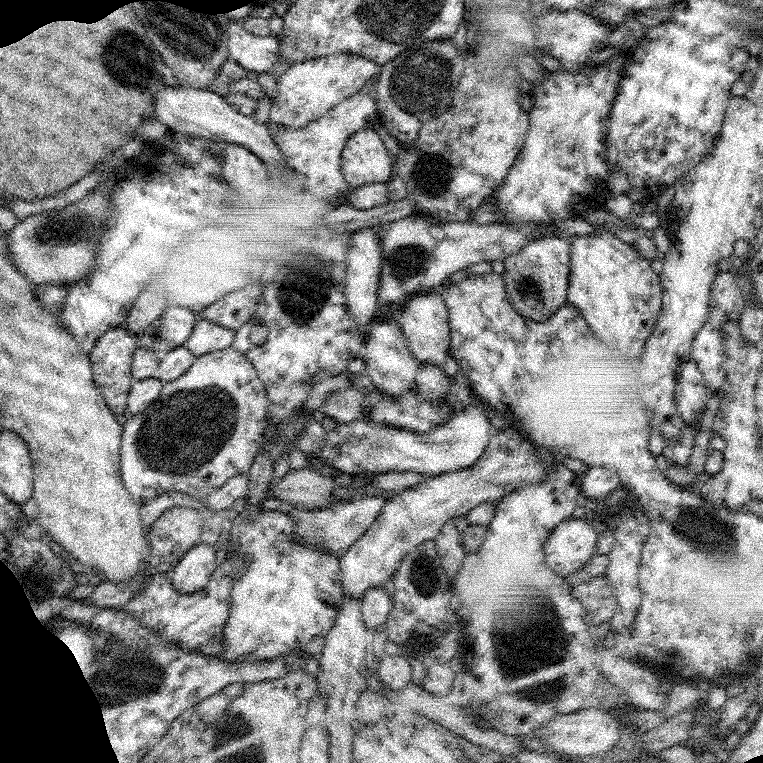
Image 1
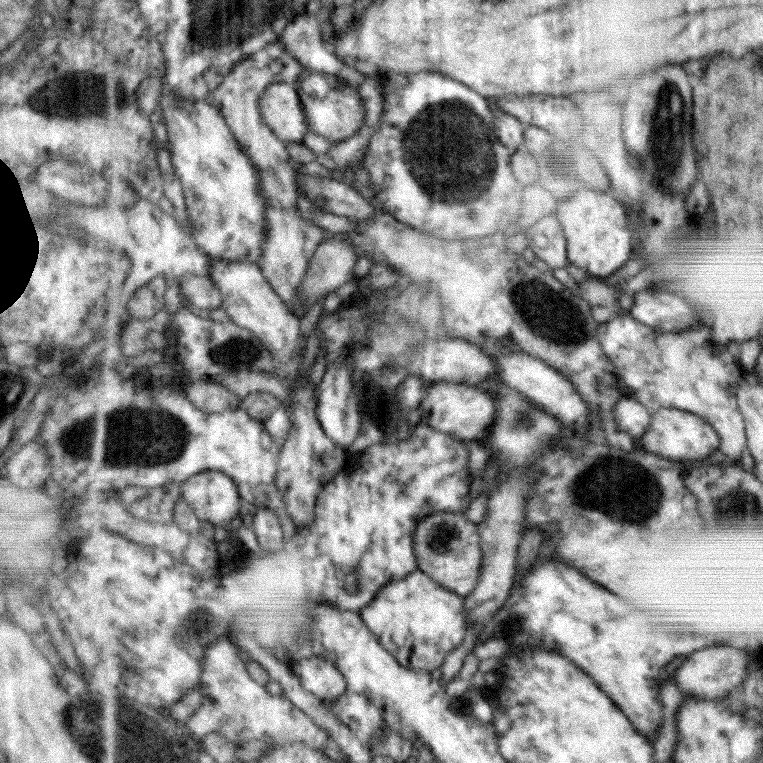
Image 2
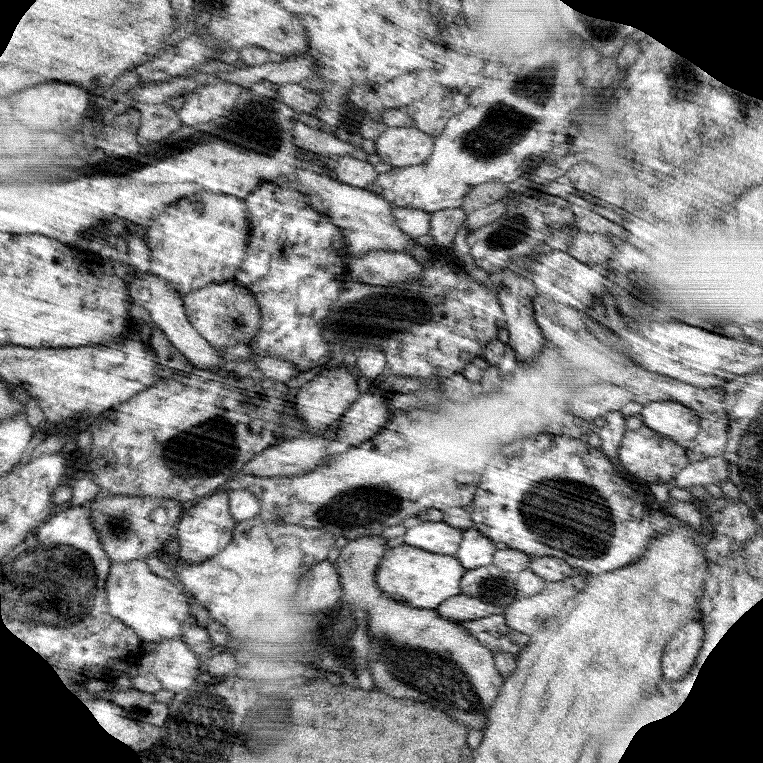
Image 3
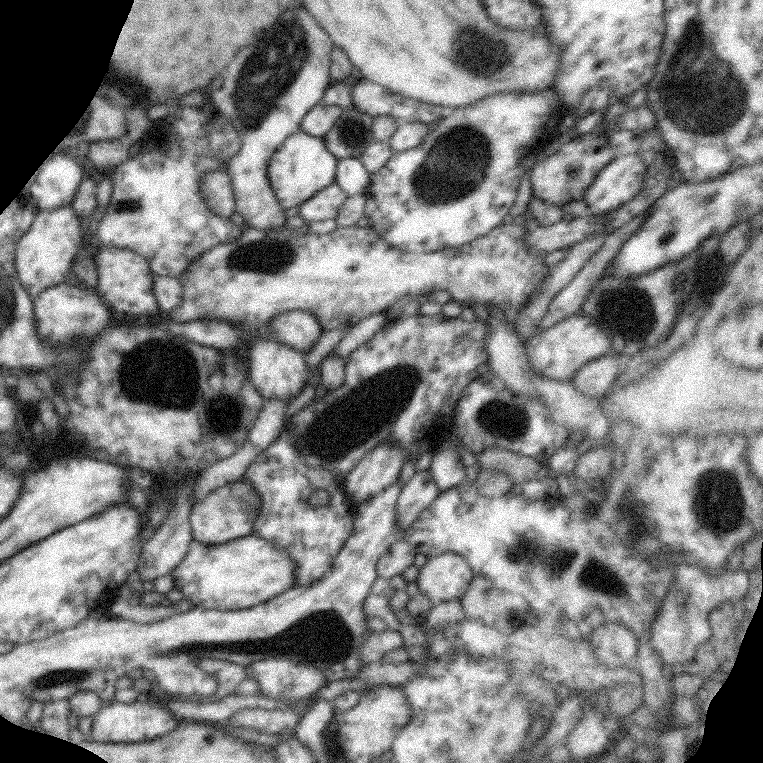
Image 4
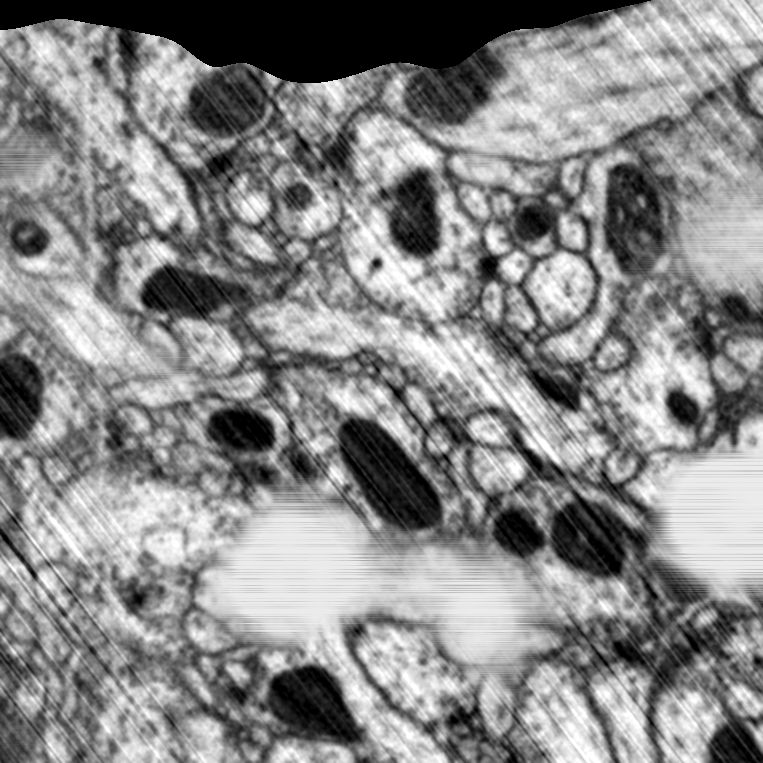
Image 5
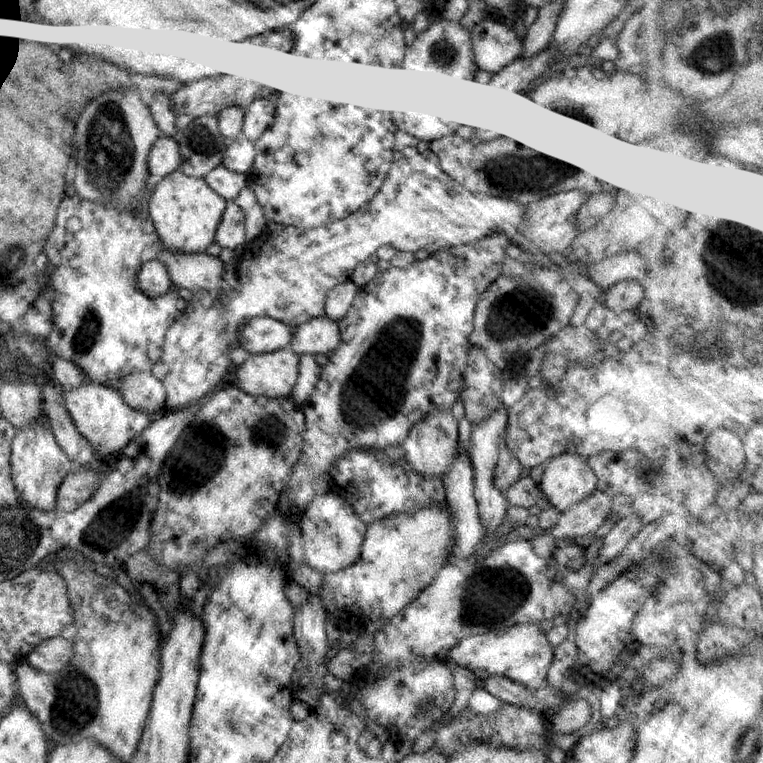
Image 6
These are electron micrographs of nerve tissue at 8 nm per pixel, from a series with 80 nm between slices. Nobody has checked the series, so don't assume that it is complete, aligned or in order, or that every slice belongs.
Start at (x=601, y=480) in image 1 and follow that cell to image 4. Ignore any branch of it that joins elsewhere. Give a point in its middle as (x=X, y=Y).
(x=395, y=560)

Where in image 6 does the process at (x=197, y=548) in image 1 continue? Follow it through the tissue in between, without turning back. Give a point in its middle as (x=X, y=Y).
(x=494, y=44)

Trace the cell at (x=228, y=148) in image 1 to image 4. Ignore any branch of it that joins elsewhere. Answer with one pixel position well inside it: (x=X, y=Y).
(x=214, y=188)

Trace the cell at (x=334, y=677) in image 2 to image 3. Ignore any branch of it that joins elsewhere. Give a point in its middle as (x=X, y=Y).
(x=214, y=102)

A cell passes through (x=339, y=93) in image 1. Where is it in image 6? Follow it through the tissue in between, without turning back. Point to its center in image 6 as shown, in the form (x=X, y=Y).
(x=36, y=467)

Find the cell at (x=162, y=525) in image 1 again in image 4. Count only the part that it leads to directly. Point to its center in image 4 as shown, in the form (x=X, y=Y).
(x=562, y=176)

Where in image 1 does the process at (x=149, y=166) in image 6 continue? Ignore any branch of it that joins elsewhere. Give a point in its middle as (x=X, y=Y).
(x=151, y=301)

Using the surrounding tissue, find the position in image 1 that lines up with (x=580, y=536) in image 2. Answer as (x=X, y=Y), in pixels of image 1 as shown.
(x=484, y=183)

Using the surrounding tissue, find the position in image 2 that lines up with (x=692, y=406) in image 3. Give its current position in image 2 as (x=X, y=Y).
(x=246, y=106)

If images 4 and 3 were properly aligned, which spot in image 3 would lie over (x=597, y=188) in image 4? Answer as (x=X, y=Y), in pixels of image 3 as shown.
(x=659, y=421)

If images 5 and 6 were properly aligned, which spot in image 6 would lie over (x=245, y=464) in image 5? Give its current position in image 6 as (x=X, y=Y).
(x=522, y=350)

